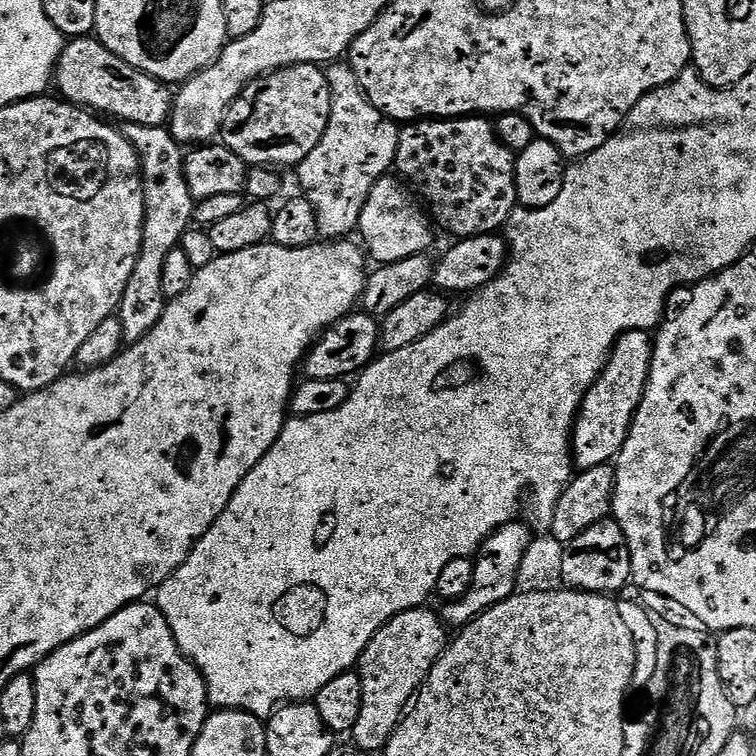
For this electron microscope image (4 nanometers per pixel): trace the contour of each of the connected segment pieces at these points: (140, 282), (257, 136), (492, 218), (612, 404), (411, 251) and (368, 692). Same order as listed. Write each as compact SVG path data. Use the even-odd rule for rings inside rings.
M125 123L122 128L124 137L134 146L136 156L140 160L140 171L144 182L144 233L142 246L138 254L138 262L134 262L134 274L130 274L130 282L126 286L126 294L122 294L122 302L118 309L118 317L122 324L122 334L128 344L136 344L154 326L158 326L158 318L162 318L166 297L162 290L162 265L166 263L166 254L179 248L180 239L188 229L193 227L194 201L190 194L190 186L184 173L185 149L179 140L175 140L167 127L142 126L141 124Z
M295 64L289 68L279 68L267 76L259 76L242 90L240 97L230 106L224 119L222 142L234 154L238 154L249 166L298 166L322 142L326 126L330 122L332 91L328 85L327 71L318 64Z
M483 115L421 118L405 123L400 128L394 168L395 171L401 172L399 175L411 185L415 195L426 205L431 219L439 227L441 224L452 238L463 238L487 236L507 225L508 219L518 207L515 184L516 159L517 153L511 152L498 138L495 123Z
M623 332L612 347L608 365L594 386L590 386L576 413L576 426L572 429L572 454L577 469L593 468L615 461L616 455L622 450L634 414L642 402L652 365L653 343L653 337L648 332Z
M392 179L379 180L374 190L370 190L370 198L366 198L366 206L362 210L358 229L358 236L361 236L359 239L367 255L371 259L373 256L377 265L398 262L419 252L428 252L432 244L434 224L429 213L421 207L417 197L399 179L396 179L397 181Z
M428 606L406 610L376 631L358 661L362 682L362 714L358 714L358 722L350 733L351 743L355 747L361 748L365 754L383 753L387 749L406 709L413 703L436 661L443 656L449 640L449 629Z

